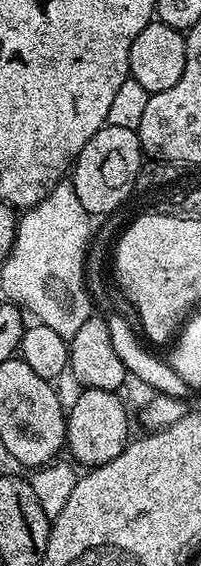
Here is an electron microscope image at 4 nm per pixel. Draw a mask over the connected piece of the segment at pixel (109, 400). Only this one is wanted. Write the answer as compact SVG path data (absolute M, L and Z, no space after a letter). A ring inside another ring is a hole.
M86 388L78 391L77 401L67 408L65 442L70 452L86 469L98 468L120 454L131 439L129 433L130 409L117 392Z

